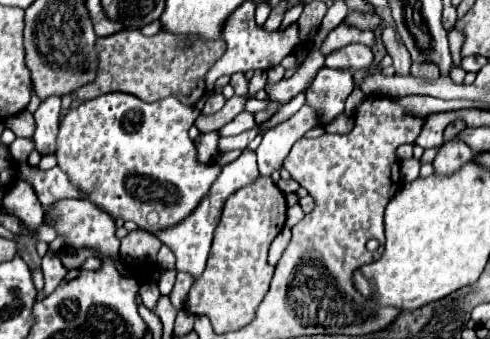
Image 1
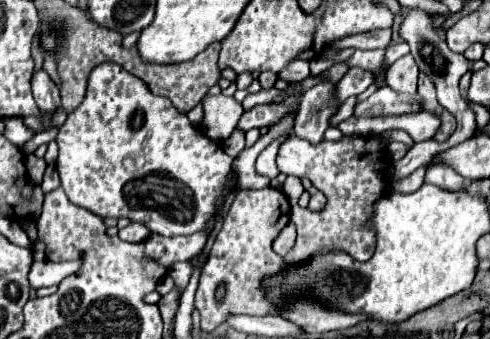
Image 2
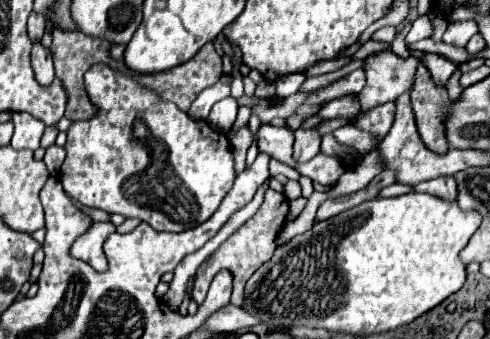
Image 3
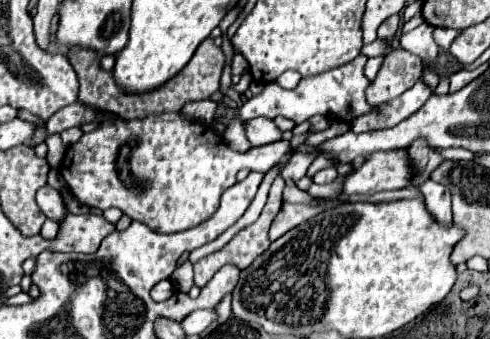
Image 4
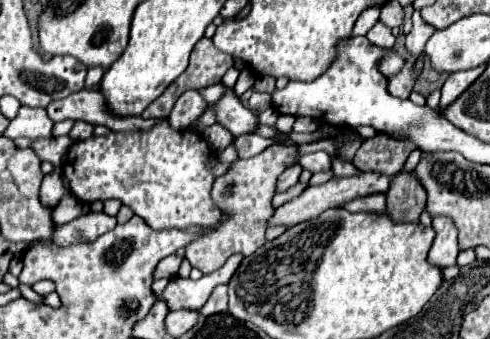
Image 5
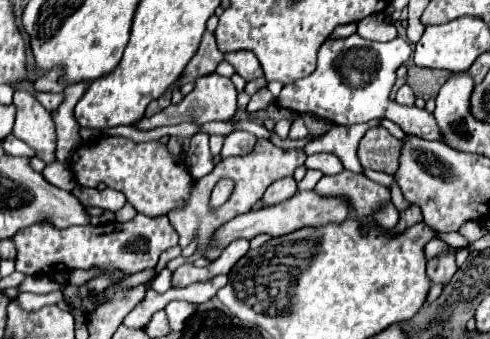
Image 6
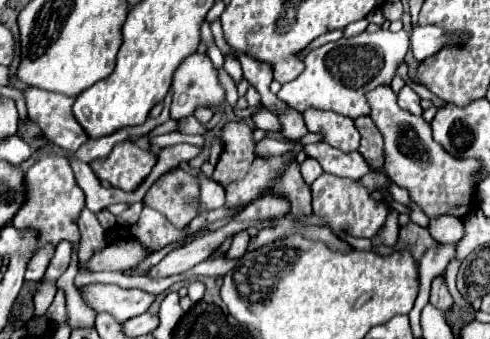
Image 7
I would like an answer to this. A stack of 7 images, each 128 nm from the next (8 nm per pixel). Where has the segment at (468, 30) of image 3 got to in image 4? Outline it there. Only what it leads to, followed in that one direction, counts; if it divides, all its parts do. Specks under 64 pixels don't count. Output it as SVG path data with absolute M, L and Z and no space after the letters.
M436 28L436 30L434 30L434 40L436 40L436 44L438 44L438 46L440 46L444 52L448 52L448 48L450 48L452 40L456 40L456 36L460 36L460 32L462 32L462 30Z

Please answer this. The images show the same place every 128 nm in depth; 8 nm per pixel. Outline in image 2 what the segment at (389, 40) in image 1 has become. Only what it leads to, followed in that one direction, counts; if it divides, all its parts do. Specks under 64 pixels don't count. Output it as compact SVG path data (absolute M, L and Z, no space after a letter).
M406 54L400 60L396 60L386 72L386 84L396 92L414 94L416 80L418 80L418 66L416 66L412 54Z

